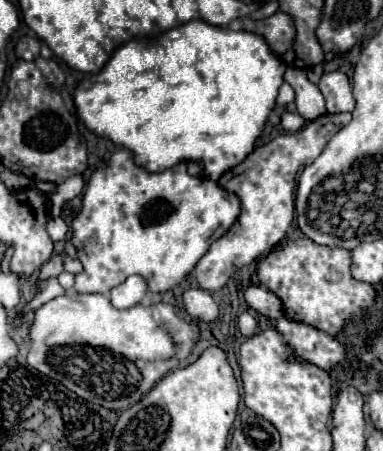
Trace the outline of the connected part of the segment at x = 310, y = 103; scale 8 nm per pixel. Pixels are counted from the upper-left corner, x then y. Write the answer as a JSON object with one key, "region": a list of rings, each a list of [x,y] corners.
{"region":[[[288,67],[286,75],[284,75],[286,83],[292,85],[294,93],[296,93],[296,107],[298,113],[306,119],[312,121],[320,115],[326,113],[326,103],[324,97],[320,93],[320,89],[308,81],[306,71],[304,69],[296,69],[296,67]]]}

